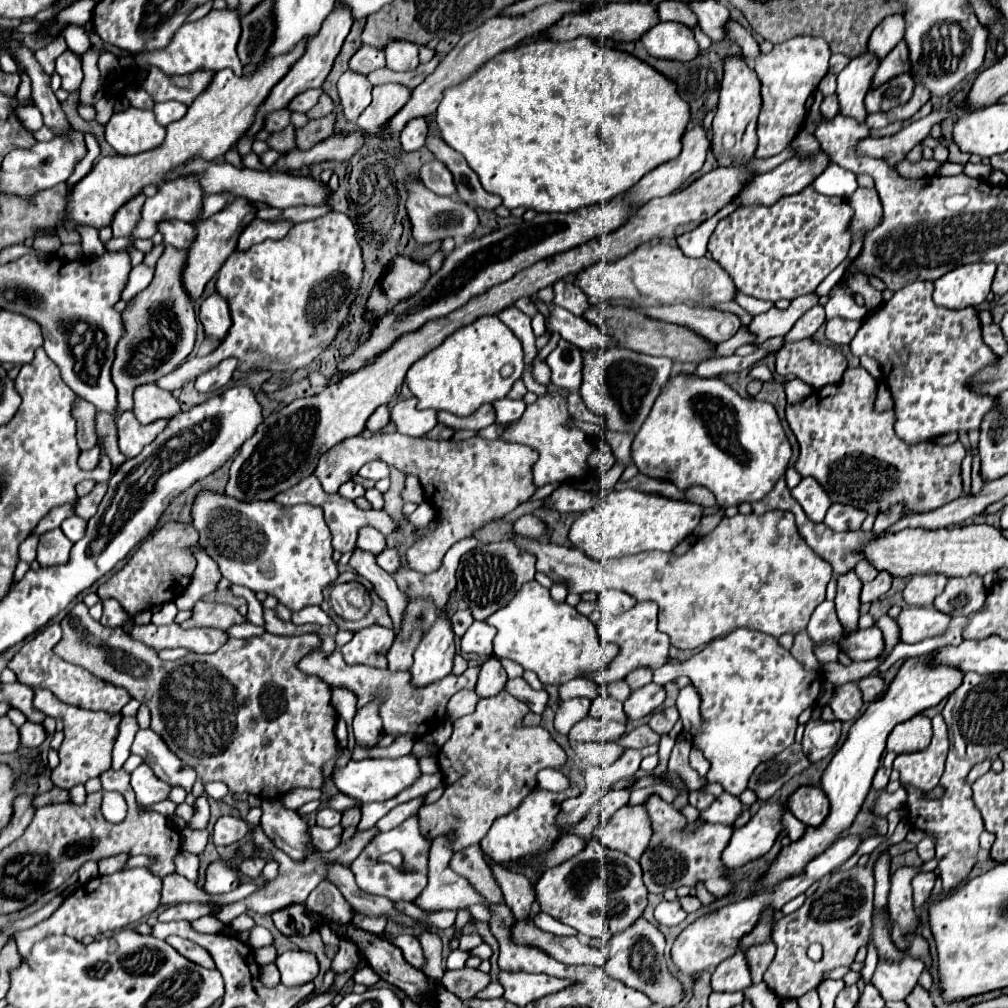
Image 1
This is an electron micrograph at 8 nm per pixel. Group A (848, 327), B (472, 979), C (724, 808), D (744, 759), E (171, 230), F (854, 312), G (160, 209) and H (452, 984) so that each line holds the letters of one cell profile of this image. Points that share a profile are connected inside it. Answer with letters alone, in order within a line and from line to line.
A
B H
C
D
E
F
G

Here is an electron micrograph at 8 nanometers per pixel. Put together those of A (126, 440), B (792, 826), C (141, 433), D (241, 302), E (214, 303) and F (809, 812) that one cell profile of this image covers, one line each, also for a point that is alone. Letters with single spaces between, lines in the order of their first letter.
A C
B
D
E
F

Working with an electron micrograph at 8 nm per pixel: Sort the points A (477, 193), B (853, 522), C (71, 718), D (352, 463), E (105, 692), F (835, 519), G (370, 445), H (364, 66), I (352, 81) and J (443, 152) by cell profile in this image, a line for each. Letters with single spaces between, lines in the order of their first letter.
A J
B F
C
D G
E
H
I

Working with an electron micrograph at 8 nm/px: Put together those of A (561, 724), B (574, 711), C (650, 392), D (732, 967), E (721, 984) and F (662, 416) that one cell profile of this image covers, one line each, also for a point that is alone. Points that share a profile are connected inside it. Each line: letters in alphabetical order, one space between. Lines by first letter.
A B
C
D E
F

